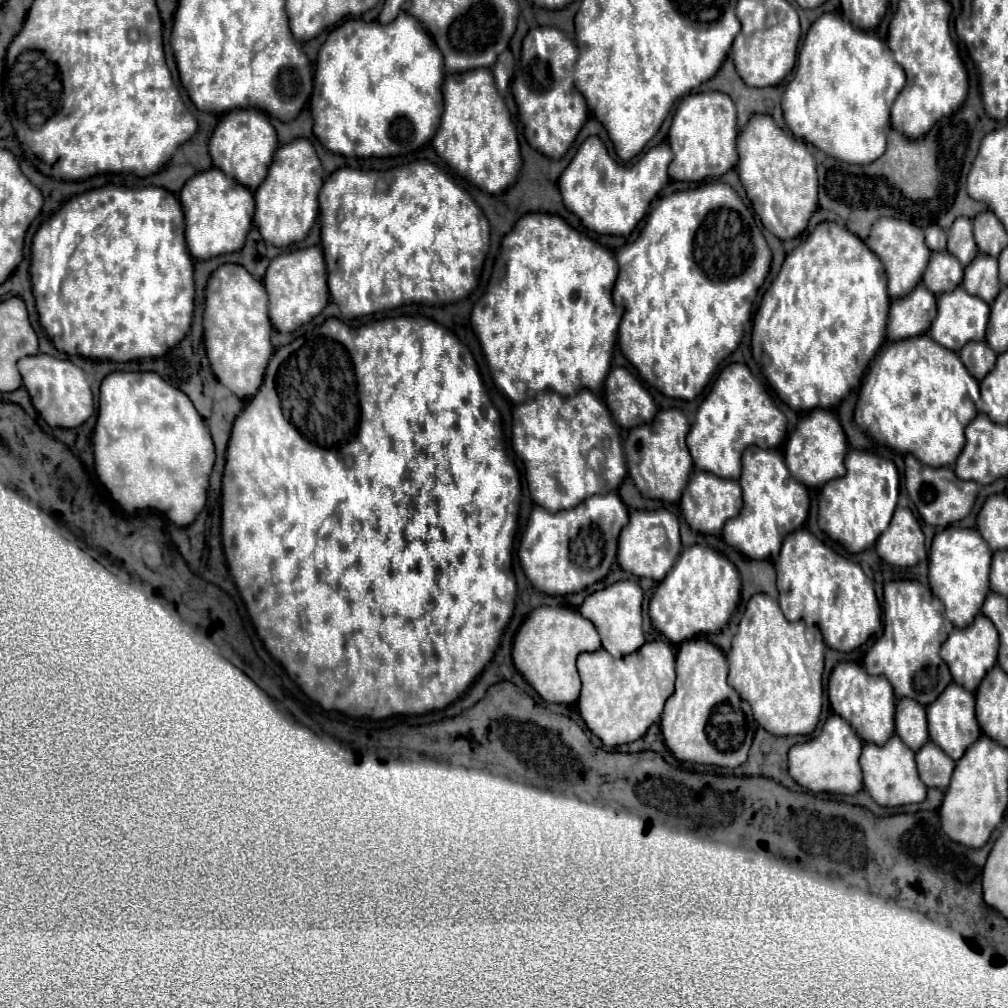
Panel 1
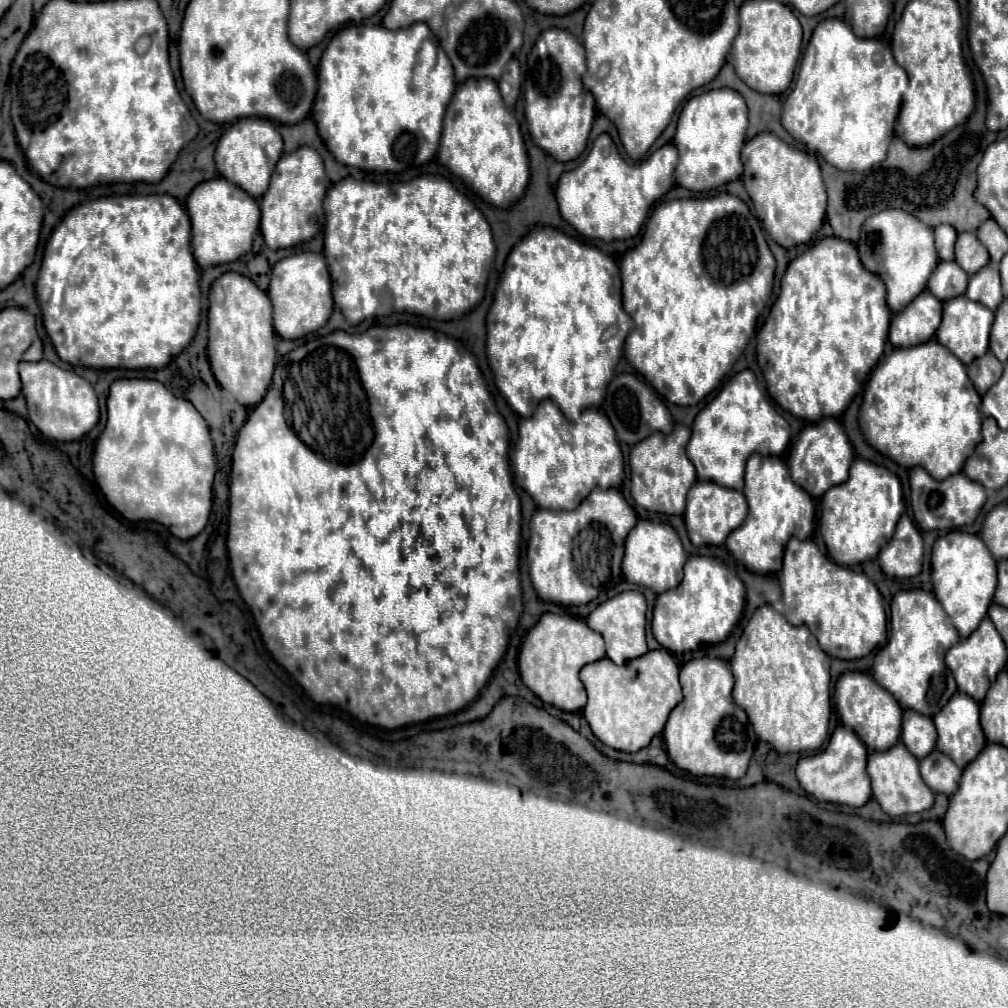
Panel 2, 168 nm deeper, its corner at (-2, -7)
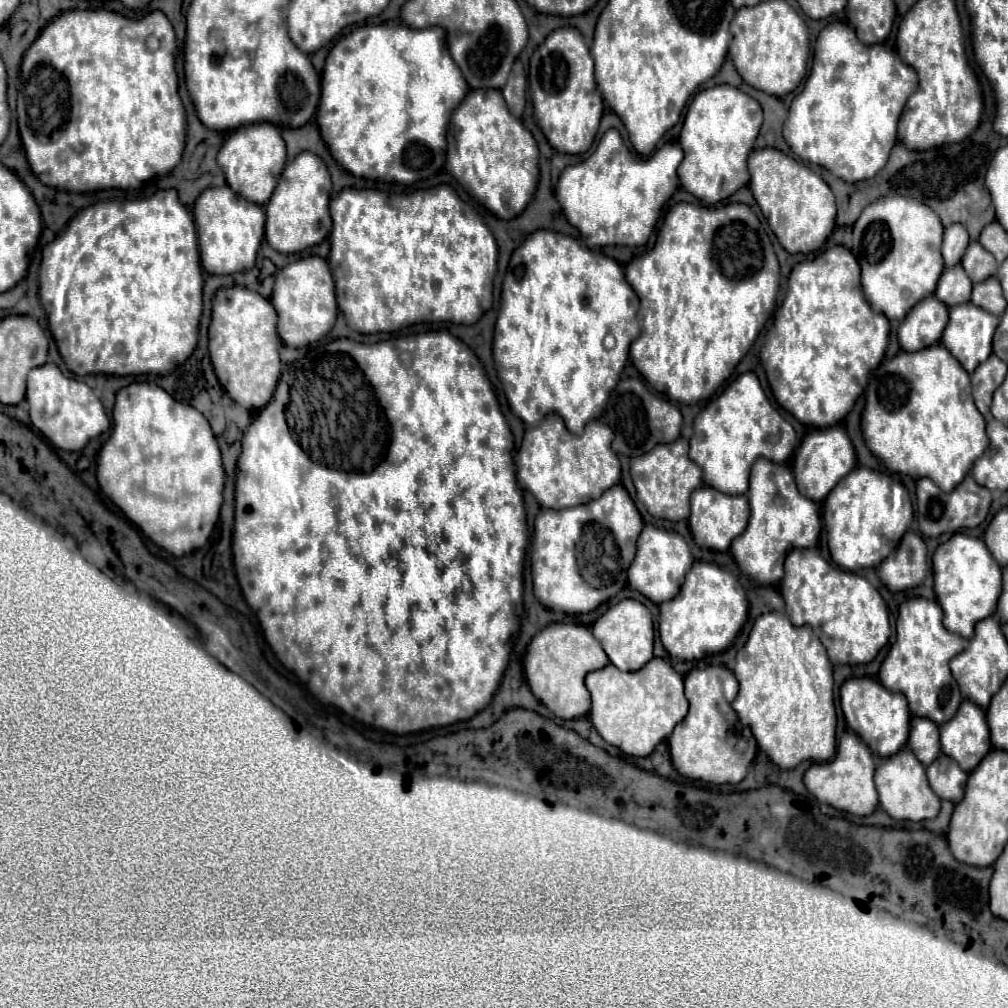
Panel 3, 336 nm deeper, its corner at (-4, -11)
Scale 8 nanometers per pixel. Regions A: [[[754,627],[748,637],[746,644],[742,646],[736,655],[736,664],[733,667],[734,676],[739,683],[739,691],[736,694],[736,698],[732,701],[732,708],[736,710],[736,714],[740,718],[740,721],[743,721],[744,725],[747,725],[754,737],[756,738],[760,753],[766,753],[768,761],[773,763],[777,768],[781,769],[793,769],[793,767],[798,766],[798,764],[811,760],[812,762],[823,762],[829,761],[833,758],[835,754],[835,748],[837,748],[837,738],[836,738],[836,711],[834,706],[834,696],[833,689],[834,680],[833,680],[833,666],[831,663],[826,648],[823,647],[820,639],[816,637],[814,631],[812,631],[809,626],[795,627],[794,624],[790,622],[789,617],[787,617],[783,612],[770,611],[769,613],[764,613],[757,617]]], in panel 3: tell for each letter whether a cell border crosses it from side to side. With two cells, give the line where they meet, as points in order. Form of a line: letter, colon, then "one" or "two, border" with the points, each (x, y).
A: one

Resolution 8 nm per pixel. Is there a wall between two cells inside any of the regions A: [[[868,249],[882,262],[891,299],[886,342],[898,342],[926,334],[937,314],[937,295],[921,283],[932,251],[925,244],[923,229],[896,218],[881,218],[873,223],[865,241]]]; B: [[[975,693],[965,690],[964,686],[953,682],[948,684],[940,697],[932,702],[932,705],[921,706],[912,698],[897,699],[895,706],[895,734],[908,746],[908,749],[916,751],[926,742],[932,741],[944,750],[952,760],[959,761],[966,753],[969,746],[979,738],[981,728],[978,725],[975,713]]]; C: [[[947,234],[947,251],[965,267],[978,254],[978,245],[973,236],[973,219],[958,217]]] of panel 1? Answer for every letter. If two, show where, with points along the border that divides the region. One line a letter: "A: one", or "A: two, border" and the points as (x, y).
A: two, border (920, 283), (916, 284), (901, 297), (891, 300)
B: two, border (926, 707), (925, 714), (929, 740)
C: one

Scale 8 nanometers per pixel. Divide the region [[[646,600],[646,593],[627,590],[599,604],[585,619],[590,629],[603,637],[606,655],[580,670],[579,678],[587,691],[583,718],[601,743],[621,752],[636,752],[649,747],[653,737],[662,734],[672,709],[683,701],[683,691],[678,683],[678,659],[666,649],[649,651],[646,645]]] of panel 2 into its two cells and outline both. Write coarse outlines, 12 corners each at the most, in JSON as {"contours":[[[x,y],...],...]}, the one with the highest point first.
{"contours":[[[627,590],[585,619],[618,666],[648,652],[646,593]],[[648,650],[582,667],[582,714],[601,743],[636,752],[683,701],[677,661]]]}

